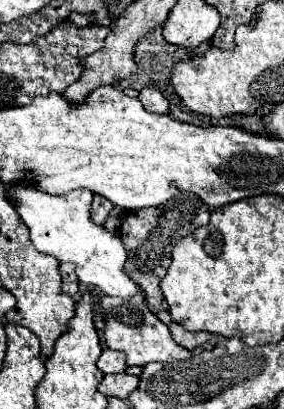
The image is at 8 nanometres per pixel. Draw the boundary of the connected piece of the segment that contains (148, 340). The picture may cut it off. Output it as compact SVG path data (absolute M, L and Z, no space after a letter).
M99 295L99 305L103 311L103 337L109 349L123 351L127 355L127 365L145 365L151 361L183 361L191 357L191 351L173 341L167 325L163 325L155 313L145 305L145 295L133 295L131 299L115 299L109 295Z

